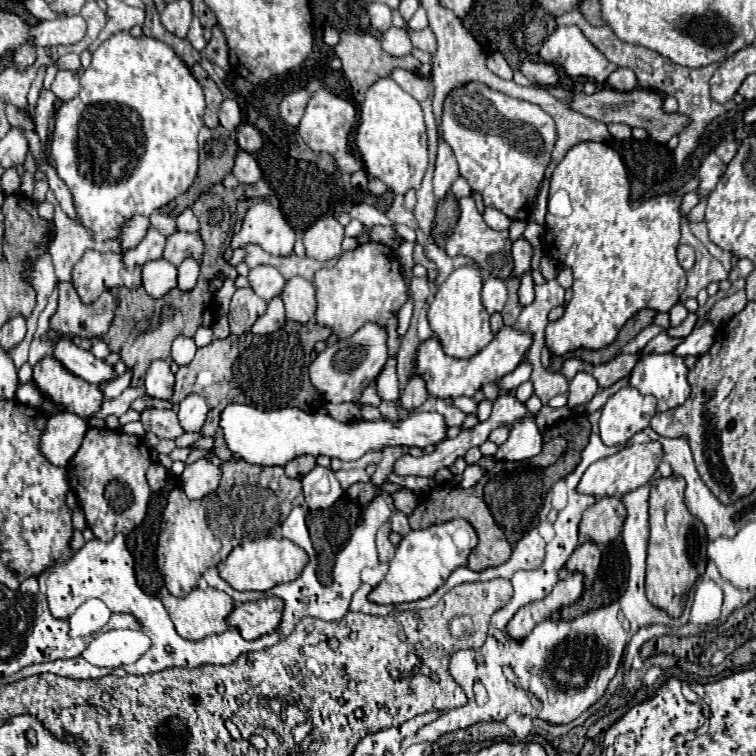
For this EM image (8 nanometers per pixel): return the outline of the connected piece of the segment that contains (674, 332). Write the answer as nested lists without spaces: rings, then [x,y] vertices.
[[[688,314],[688,318],[680,326],[674,326],[674,328],[670,326],[668,328],[668,336],[670,338],[686,338],[692,332],[694,324],[696,324],[696,314]]]

